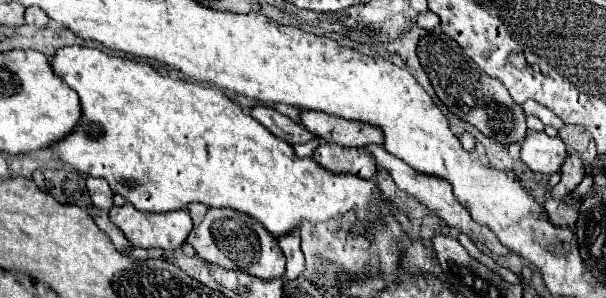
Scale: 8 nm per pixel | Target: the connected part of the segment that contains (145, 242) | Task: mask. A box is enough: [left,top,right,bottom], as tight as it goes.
[109,204,193,250]

